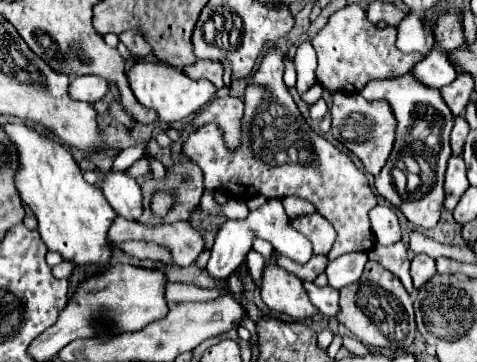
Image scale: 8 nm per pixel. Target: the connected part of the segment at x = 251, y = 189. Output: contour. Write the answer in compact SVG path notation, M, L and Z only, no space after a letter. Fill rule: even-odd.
M270 48L254 78L244 90L244 118L240 148L230 150L224 142L222 130L216 124L206 124L192 132L184 144L184 154L194 160L204 172L204 186L208 190L224 188L230 198L252 198L270 194L294 194L312 202L318 212L332 222L338 238L328 252L328 262L346 252L368 252L374 246L368 212L378 204L368 178L354 162L334 148L328 140L318 136L302 118L284 80L284 52Z

